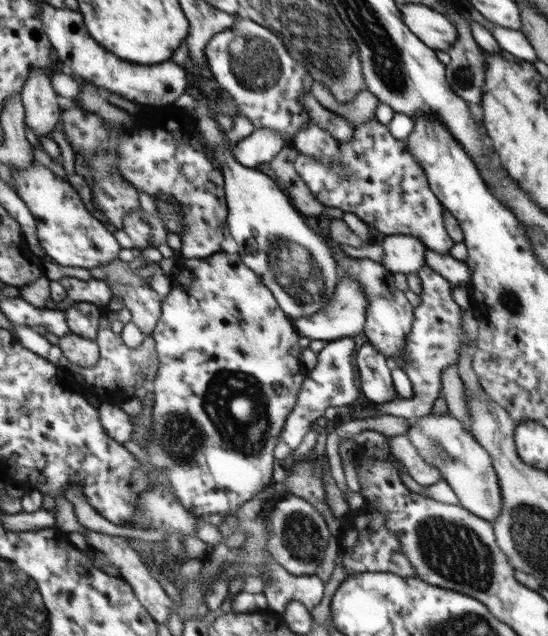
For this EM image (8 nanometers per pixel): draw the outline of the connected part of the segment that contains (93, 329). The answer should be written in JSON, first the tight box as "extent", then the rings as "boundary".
{"extent":[63,302,101,340],"boundary":[[[74,302],[63,312],[72,333],[95,340],[101,316],[100,308],[90,302]]]}

